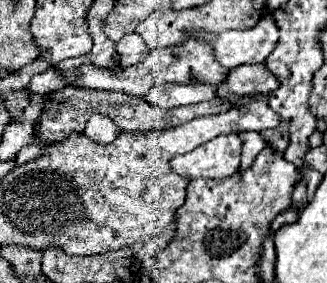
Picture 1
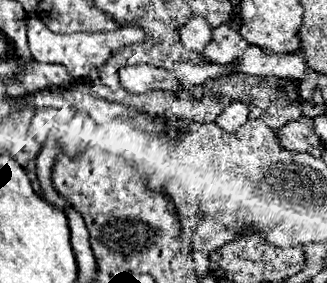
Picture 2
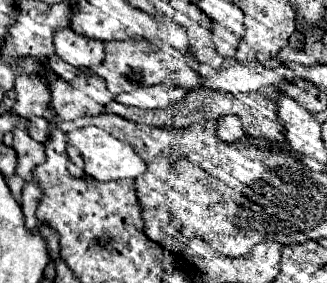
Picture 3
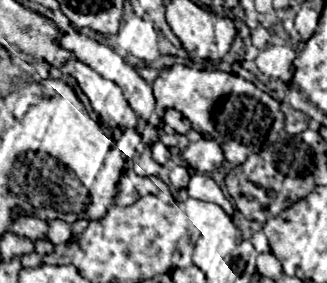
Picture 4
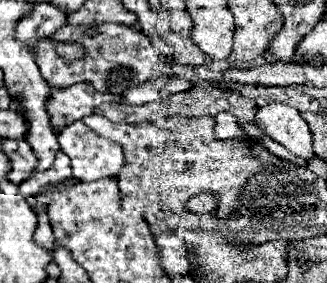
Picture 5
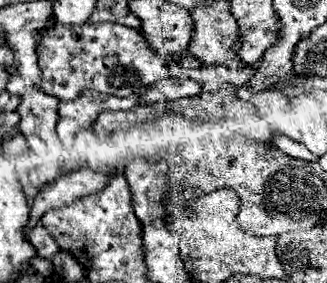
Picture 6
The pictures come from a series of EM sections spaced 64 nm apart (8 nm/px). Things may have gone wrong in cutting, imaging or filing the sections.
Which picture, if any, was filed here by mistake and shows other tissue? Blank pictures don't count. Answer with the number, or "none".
4

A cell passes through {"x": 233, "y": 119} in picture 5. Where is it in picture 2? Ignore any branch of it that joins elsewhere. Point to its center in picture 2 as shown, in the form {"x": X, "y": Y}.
{"x": 235, "y": 115}

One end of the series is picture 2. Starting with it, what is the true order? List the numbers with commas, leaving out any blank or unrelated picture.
2, 1, 3, 5, 6

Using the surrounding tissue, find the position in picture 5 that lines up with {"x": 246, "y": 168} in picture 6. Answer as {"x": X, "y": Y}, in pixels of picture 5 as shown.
{"x": 228, "y": 169}

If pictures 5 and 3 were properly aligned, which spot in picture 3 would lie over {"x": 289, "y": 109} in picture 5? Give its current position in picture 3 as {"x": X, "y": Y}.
{"x": 300, "y": 110}

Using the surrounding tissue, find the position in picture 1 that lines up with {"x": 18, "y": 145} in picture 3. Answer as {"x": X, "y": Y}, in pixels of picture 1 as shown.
{"x": 308, "y": 145}

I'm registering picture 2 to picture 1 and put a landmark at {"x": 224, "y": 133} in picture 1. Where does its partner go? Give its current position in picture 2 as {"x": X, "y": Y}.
{"x": 106, "y": 122}

